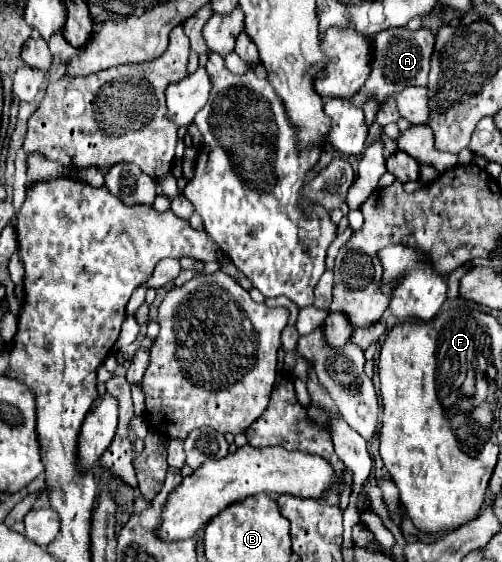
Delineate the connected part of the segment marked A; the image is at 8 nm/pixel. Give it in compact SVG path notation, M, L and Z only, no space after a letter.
M422 26L418 30L404 28L392 28L376 34L372 38L374 46L374 58L372 58L372 72L362 86L362 90L352 98L352 102L362 108L368 100L376 100L378 106L386 102L388 96L400 94L408 86L428 86L428 74L430 74L430 60L434 54L436 36L428 26Z

